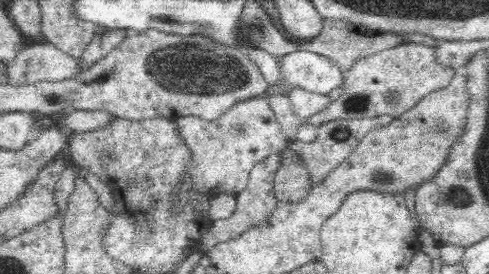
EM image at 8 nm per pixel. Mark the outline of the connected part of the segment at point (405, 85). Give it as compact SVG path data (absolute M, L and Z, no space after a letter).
M407 43L359 58L349 70L343 70L343 93L317 114L305 120L311 126L321 126L331 120L363 120L381 115L396 118L413 108L422 98L445 88L459 69L445 67L435 57L435 47Z

